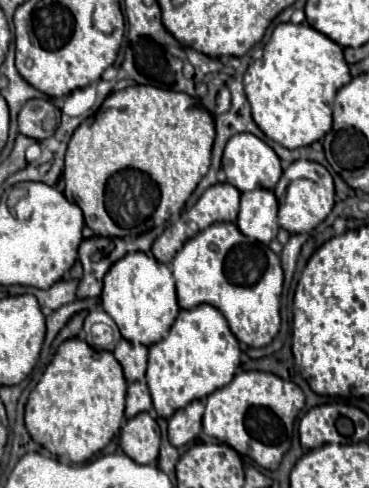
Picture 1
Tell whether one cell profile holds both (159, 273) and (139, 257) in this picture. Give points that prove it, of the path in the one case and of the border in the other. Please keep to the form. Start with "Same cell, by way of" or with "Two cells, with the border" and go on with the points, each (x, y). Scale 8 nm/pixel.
Same cell, by way of (148, 268)

